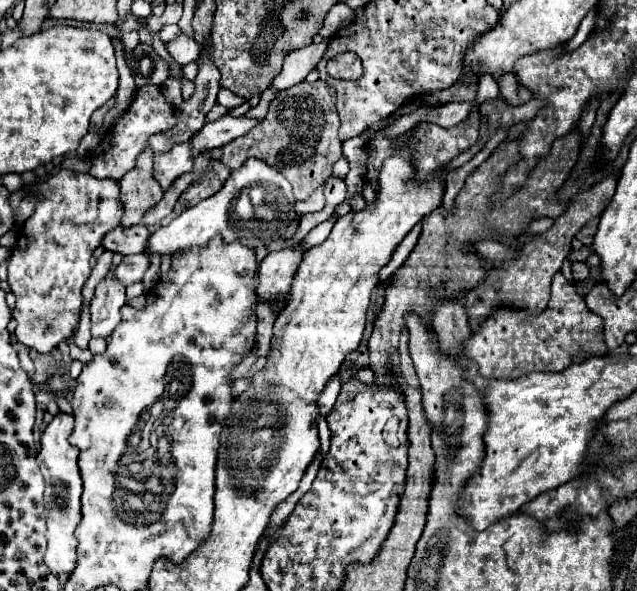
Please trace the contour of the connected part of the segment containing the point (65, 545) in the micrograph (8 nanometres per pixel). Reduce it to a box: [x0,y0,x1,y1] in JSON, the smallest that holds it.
[37,412,83,574]

